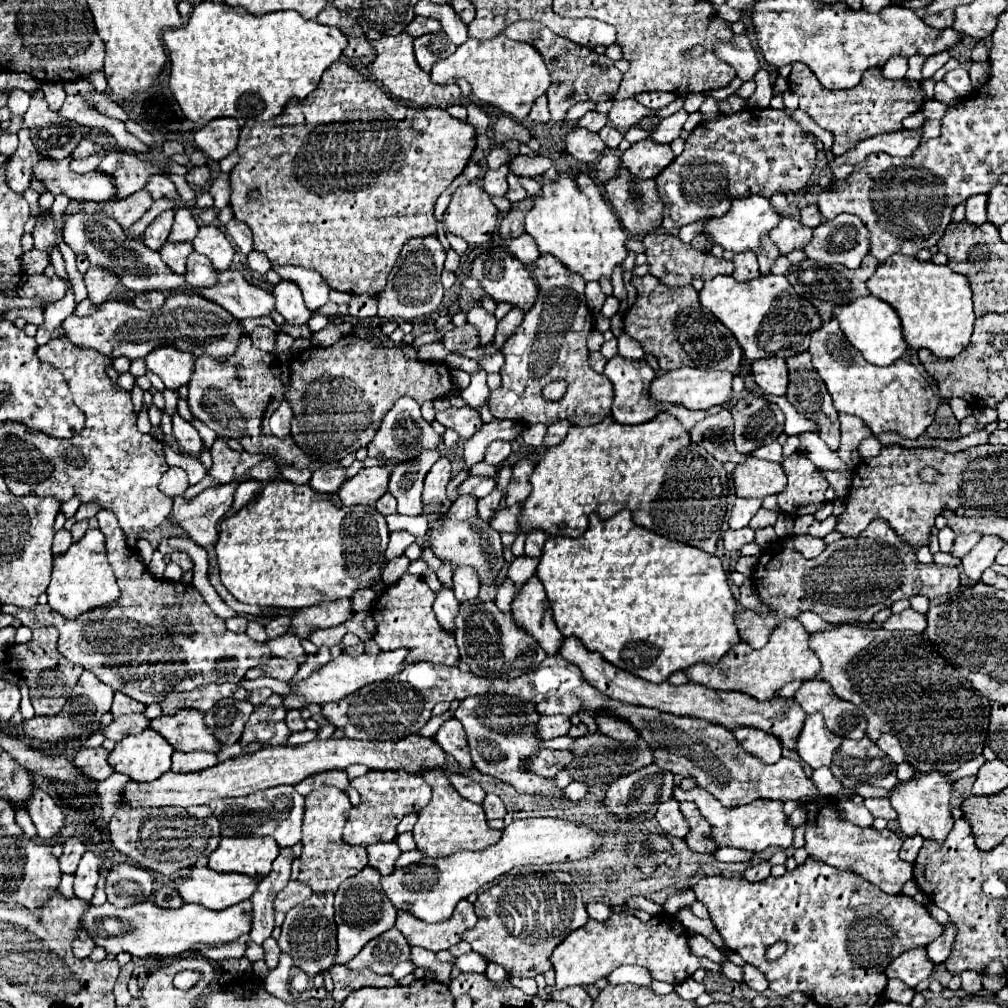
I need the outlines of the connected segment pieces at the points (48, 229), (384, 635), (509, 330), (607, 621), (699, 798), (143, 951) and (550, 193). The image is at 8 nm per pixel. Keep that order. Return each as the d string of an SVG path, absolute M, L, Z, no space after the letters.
M51 214L37 222L37 226L33 230L33 240L35 240L37 250L49 250L55 244L57 236L55 236L55 224L53 222L55 220L53 220Z
M405 574L399 578L397 584L387 586L371 608L371 618L375 620L373 640L381 646L381 650L407 648L409 658L405 658L405 664L427 660L433 664L455 666L459 660L459 650L453 636L445 632L437 622L433 612L433 600L435 592L427 586L427 582L421 576Z
M513 308L513 310L497 324L497 332L495 332L495 346L497 346L497 350L505 344L505 340L509 338L509 334L513 334L513 330L521 324L521 320L523 320L523 312L517 310L517 308Z
M621 510L617 512L613 518L609 520L599 520L595 514L591 516L591 524L589 524L589 530L583 532L579 538L549 538L545 542L545 548L543 548L543 554L539 558L539 566L537 566L537 576L539 580L543 582L545 586L545 592L547 592L547 600L553 608L553 618L557 622L557 628L561 630L561 634L567 638L567 636L575 636L577 640L583 642L583 646L591 652L599 652L603 656L603 660L611 662L613 666L617 668L623 668L625 672L633 674L633 676L639 676L643 680L649 680L649 682L665 682L673 672L679 672L679 670L687 670L689 666L697 664L697 662L707 662L707 664L717 664L721 660L721 656L725 652L729 652L735 644L741 642L739 638L739 632L737 632L737 626L735 626L735 608L737 608L737 600L733 598L731 590L729 590L729 584L727 584L727 576L725 576L725 570L721 566L721 560L713 554L707 554L707 552L701 552L699 548L693 548L693 546L687 546L687 544L681 544L681 542L673 542L669 538L663 538L663 536L657 536L637 524L633 524L631 520L631 512L629 510Z
M679 786L673 790L673 798L679 802L689 800L697 804L701 814L713 826L713 838L719 846L733 846L733 848L745 848L751 852L761 852L773 844L779 844L781 848L789 848L793 842L793 828L787 826L785 814L783 814L783 802L779 800L757 800L753 804L745 804L739 808L725 808L715 796L711 796L703 788L693 788L685 792Z
M109 902L103 906L89 906L81 916L81 930L93 938L95 946L101 946L107 954L129 952L137 958L179 958L191 954L193 944L225 944L237 940L251 930L253 908L251 902L239 902L225 910L209 910L199 904L183 904L177 910L165 910L153 902L133 904L129 908L117 908Z
M563 174L557 182L545 184L543 194L525 216L525 230L537 242L539 254L551 254L585 282L611 278L615 266L627 258L627 232L601 196L601 188L587 174Z

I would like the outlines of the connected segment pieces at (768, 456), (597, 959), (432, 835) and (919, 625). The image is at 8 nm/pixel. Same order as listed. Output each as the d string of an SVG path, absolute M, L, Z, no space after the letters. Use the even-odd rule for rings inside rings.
M773 442L773 444L763 446L757 452L753 452L753 456L763 458L763 460L771 460L771 462L783 462L783 448L779 442Z
M611 914L611 918L605 924L589 920L583 928L569 934L553 950L551 964L557 976L555 980L557 990L567 986L595 984L597 980L609 976L621 964L643 966L651 972L653 980L663 980L673 986L693 976L693 972L699 968L721 972L719 964L691 954L687 928L679 924L675 916L669 914L657 914L649 922L641 922L635 916L627 916L627 914Z
M425 770L425 772L421 772L421 776L433 788L433 798L419 812L419 820L417 820L415 830L413 830L417 848L425 856L445 858L445 856L451 856L459 850L485 850L485 848L499 842L503 832L487 826L485 812L481 810L481 804L461 800L461 796L455 792L455 788L449 784L447 776L441 770Z
M907 608L901 614L893 614L887 622L877 624L877 622L847 622L853 626L869 626L869 628L885 628L885 630L911 630L911 632L923 632L927 628L927 616Z

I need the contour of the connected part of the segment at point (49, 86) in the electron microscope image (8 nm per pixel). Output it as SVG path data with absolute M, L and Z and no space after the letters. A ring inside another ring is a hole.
M45 82L41 90L45 92L45 100L47 100L47 104L49 104L51 110L59 110L63 106L65 90L63 90L61 82Z

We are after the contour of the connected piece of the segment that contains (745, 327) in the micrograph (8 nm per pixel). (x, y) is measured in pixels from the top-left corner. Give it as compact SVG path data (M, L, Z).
M717 276L705 282L699 300L733 332L747 360L769 356L789 358L807 352L811 334L821 326L817 310L793 290L787 276L759 276L749 282L735 282L733 276Z

